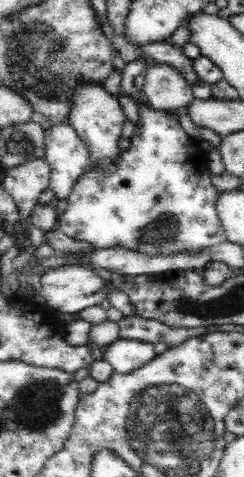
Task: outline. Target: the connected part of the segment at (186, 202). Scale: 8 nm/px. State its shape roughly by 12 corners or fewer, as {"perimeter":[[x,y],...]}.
{"perimeter":[[135,90],[115,174],[59,230],[150,256],[227,241],[207,148]]}

